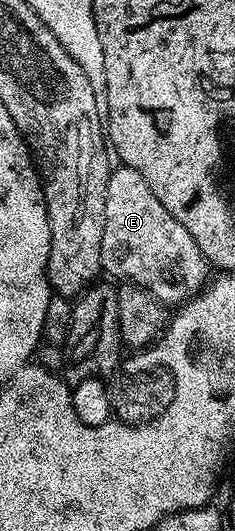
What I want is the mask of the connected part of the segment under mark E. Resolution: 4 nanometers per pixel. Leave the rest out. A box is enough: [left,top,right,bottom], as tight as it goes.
[100,164,210,308]

